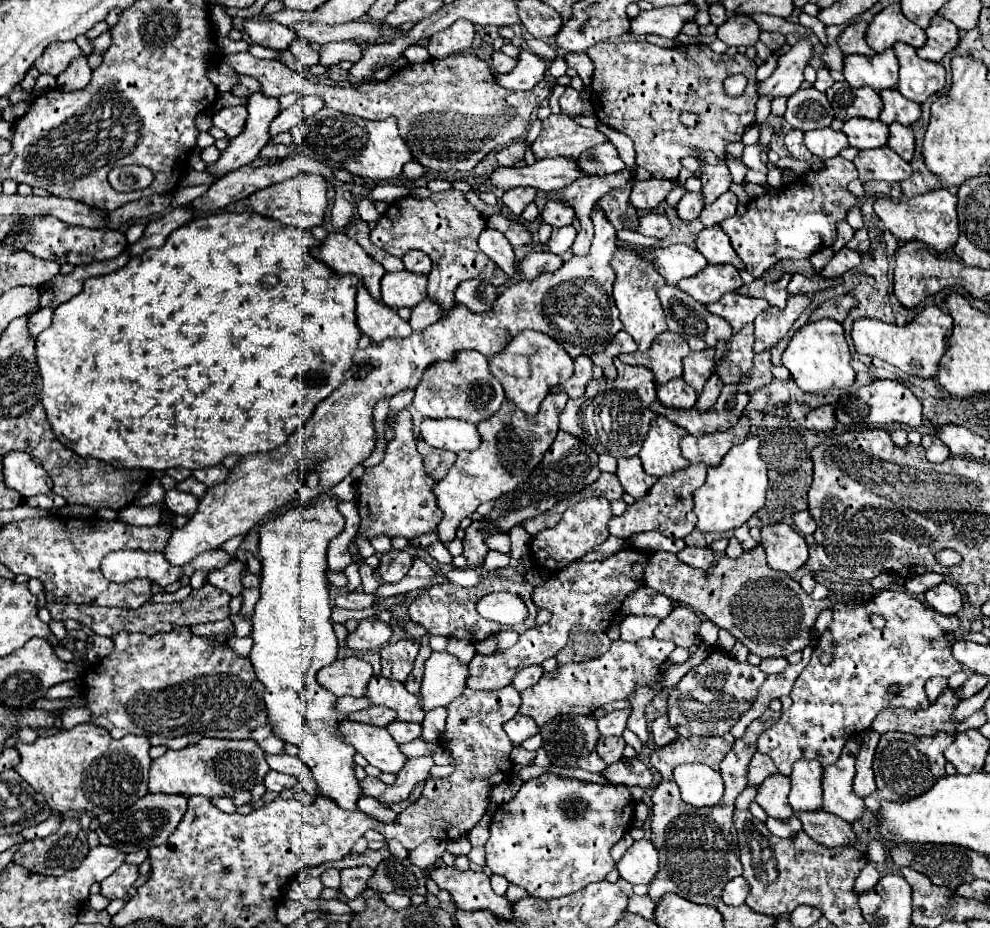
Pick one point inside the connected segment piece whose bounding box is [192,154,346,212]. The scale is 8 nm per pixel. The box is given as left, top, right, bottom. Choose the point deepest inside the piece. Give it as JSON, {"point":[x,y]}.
{"point":[234,186]}

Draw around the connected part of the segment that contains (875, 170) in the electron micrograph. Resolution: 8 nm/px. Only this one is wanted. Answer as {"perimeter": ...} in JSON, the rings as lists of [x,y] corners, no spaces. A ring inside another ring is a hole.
{"perimeter":[[[888,146],[878,150],[864,150],[854,158],[859,177],[848,185],[851,193],[858,198],[865,195],[866,180],[884,180],[884,182],[904,182],[912,176],[912,168],[906,160],[896,156]]]}

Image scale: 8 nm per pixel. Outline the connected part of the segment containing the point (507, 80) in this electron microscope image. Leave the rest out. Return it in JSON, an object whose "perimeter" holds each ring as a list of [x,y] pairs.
{"perimeter":[[[522,50],[518,58],[518,66],[510,74],[498,74],[496,80],[504,84],[508,90],[532,90],[538,82],[546,78],[546,62],[532,54],[530,50]]]}

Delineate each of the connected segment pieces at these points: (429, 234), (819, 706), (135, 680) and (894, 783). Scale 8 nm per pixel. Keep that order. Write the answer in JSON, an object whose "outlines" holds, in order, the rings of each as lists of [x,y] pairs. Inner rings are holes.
{"outlines":[[[[446,190],[446,192],[432,194],[428,198],[406,196],[406,198],[400,198],[396,202],[392,202],[386,208],[386,212],[378,218],[376,228],[370,232],[370,240],[372,240],[372,244],[382,248],[384,252],[388,252],[392,256],[398,256],[398,258],[402,258],[406,254],[406,250],[410,250],[410,248],[426,252],[432,260],[432,270],[428,274],[428,298],[434,304],[438,304],[442,308],[442,312],[448,312],[454,306],[454,290],[462,280],[478,278],[478,280],[490,282],[494,286],[502,286],[508,280],[508,276],[478,248],[478,236],[484,228],[486,228],[484,216],[464,200],[464,194],[456,192],[456,190]]],[[[882,590],[874,594],[866,604],[862,606],[846,606],[846,604],[836,604],[832,606],[834,620],[828,630],[822,632],[818,648],[812,652],[812,660],[808,666],[802,670],[798,680],[794,682],[794,688],[790,692],[792,698],[792,708],[782,712],[780,722],[776,722],[772,728],[768,728],[760,740],[758,740],[758,750],[762,754],[768,754],[780,774],[790,776],[792,764],[800,758],[806,756],[808,760],[818,760],[824,766],[834,764],[840,758],[840,752],[846,744],[846,740],[852,734],[866,732],[870,730],[872,720],[876,714],[884,708],[910,708],[910,710],[920,710],[928,708],[928,698],[924,696],[924,684],[932,676],[942,676],[950,678],[952,674],[962,670],[962,664],[954,660],[950,648],[952,644],[946,640],[948,634],[954,634],[960,628],[960,618],[958,616],[944,616],[938,614],[936,610],[928,608],[914,596],[906,594],[904,590]],[[874,612],[890,612],[890,620],[886,618],[884,628],[874,628],[870,622],[870,616]],[[830,652],[832,654],[832,664],[822,664],[820,654]],[[892,684],[900,686],[900,694],[892,696],[888,688]]],[[[186,626],[172,632],[160,632],[156,636],[124,634],[112,636],[114,648],[98,664],[90,666],[82,674],[82,690],[86,696],[86,708],[92,712],[92,724],[108,728],[112,738],[124,738],[126,734],[146,736],[150,746],[164,746],[180,750],[200,738],[228,738],[228,740],[254,740],[266,754],[282,754],[284,742],[272,736],[268,728],[264,700],[260,700],[264,686],[256,680],[254,668],[248,658],[236,658],[230,648],[212,648],[206,638],[194,636]]],[[[888,732],[882,734],[880,744],[876,748],[874,756],[874,774],[876,774],[876,792],[866,798],[866,808],[872,814],[878,814],[880,802],[906,802],[916,796],[922,796],[926,790],[930,790],[938,778],[942,778],[944,772],[944,748],[950,746],[954,736],[946,732],[938,732],[934,736],[914,736],[914,734],[900,734],[900,732]]]]}

